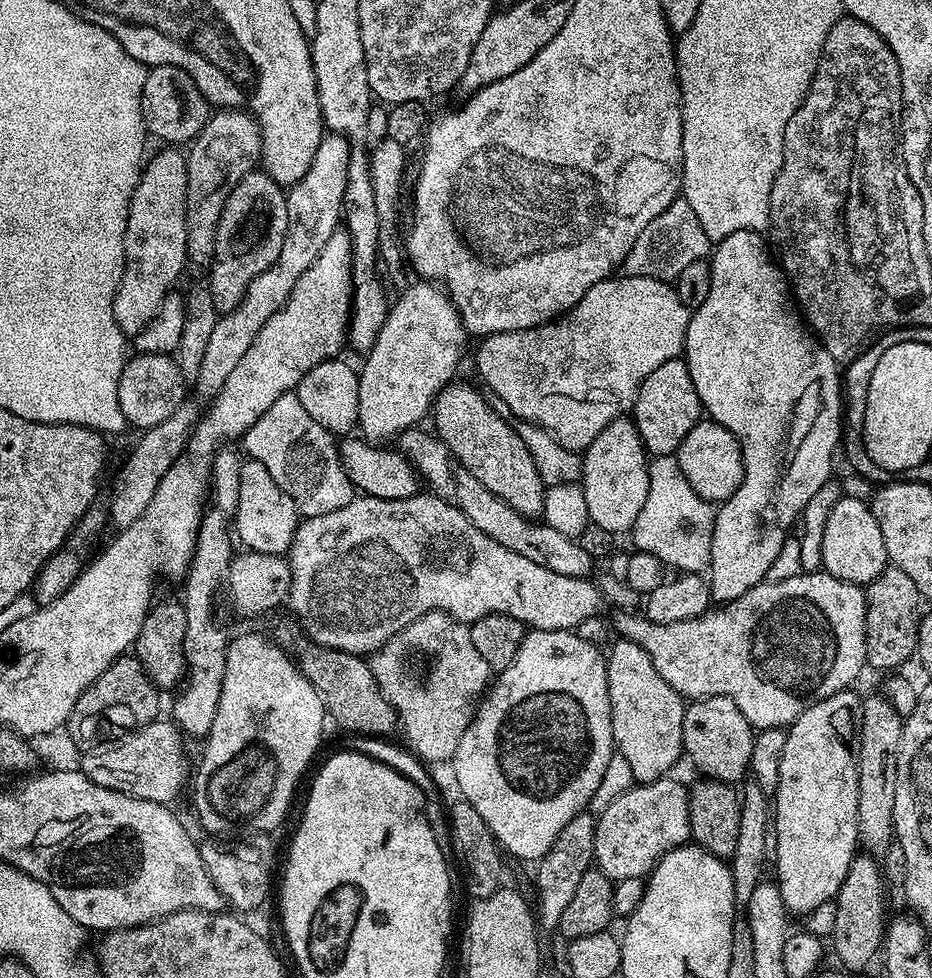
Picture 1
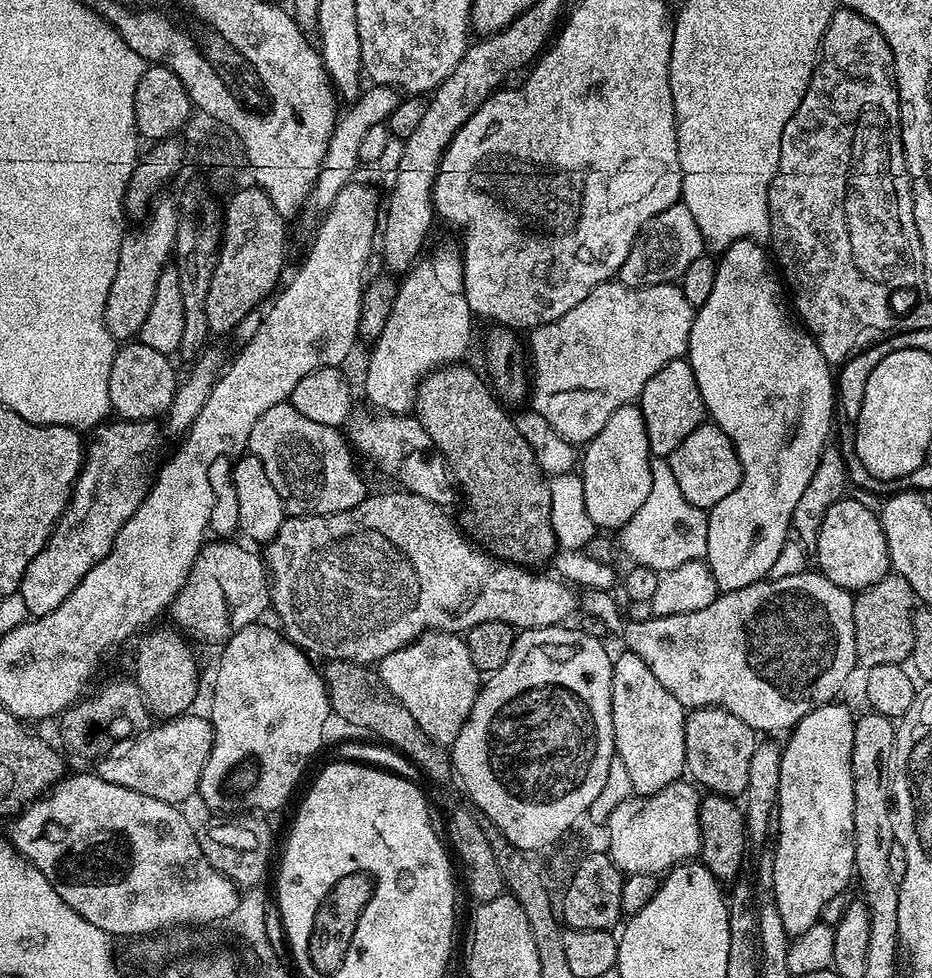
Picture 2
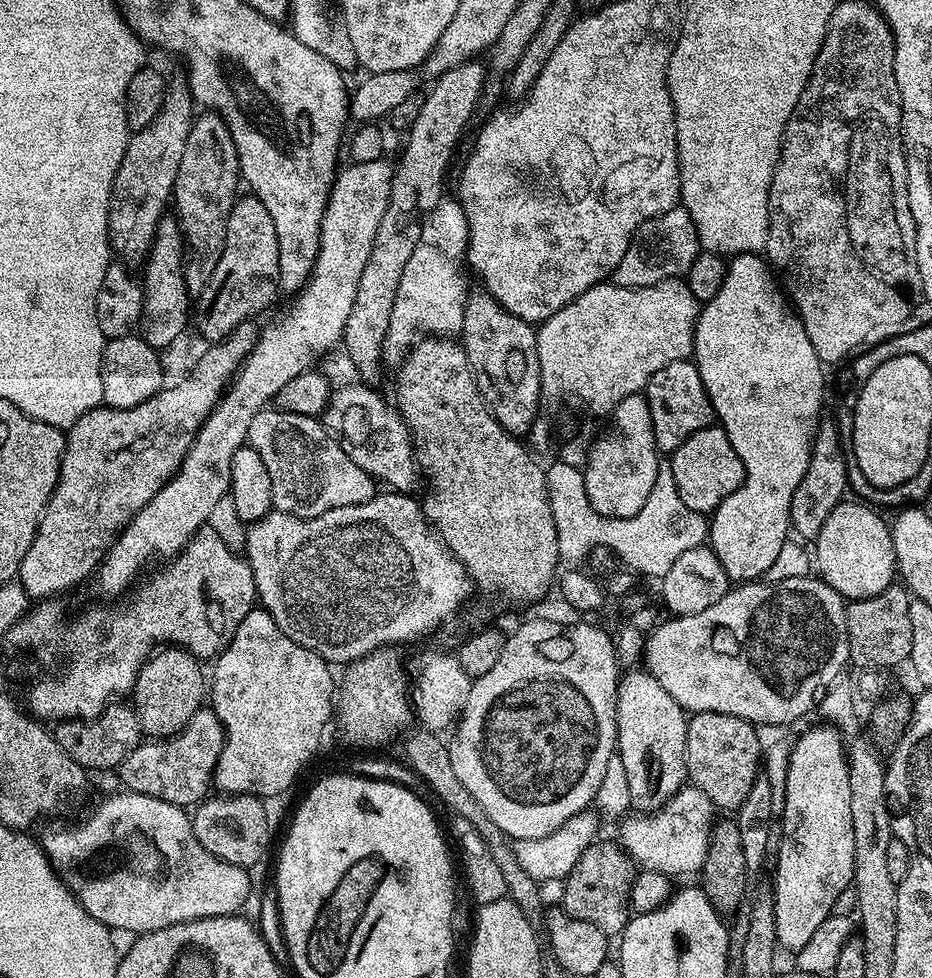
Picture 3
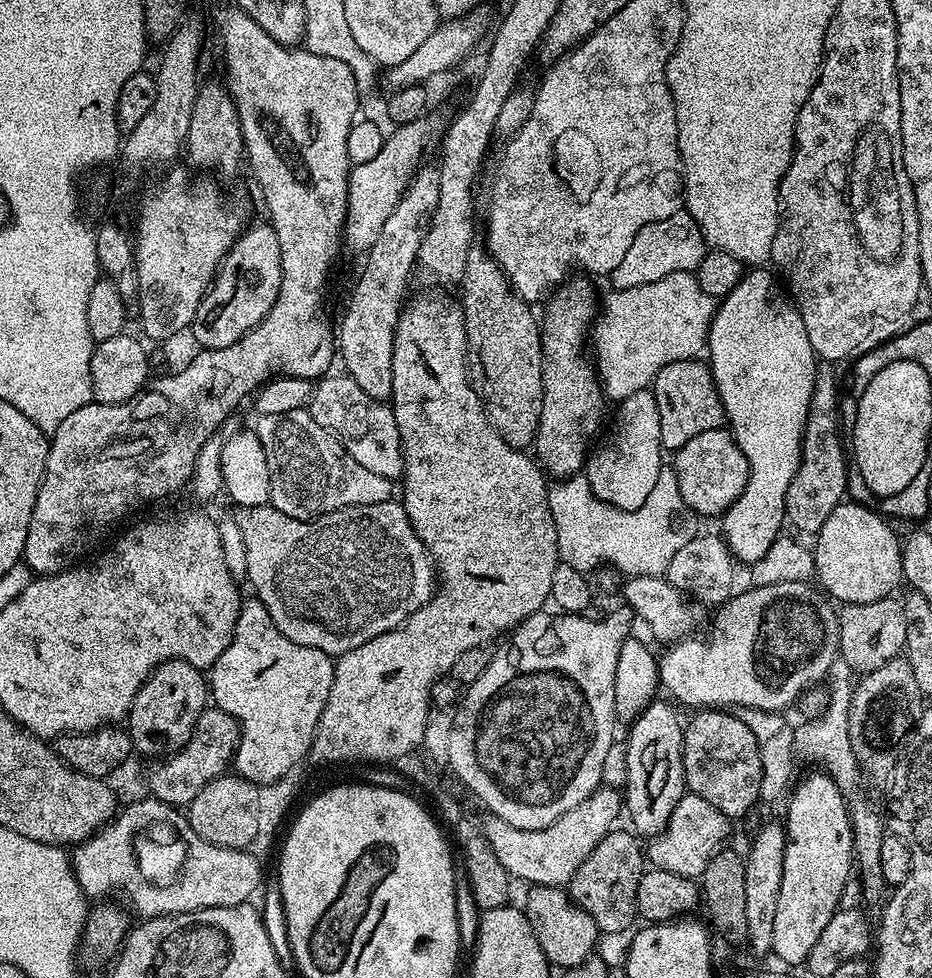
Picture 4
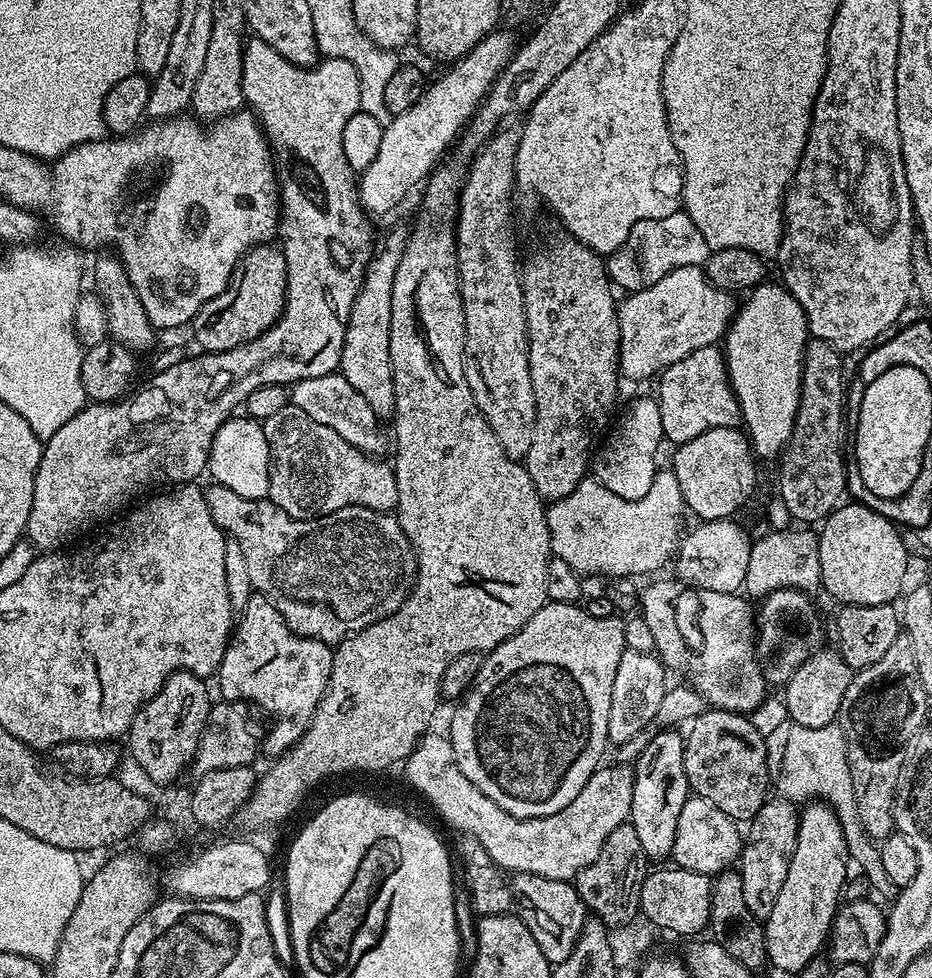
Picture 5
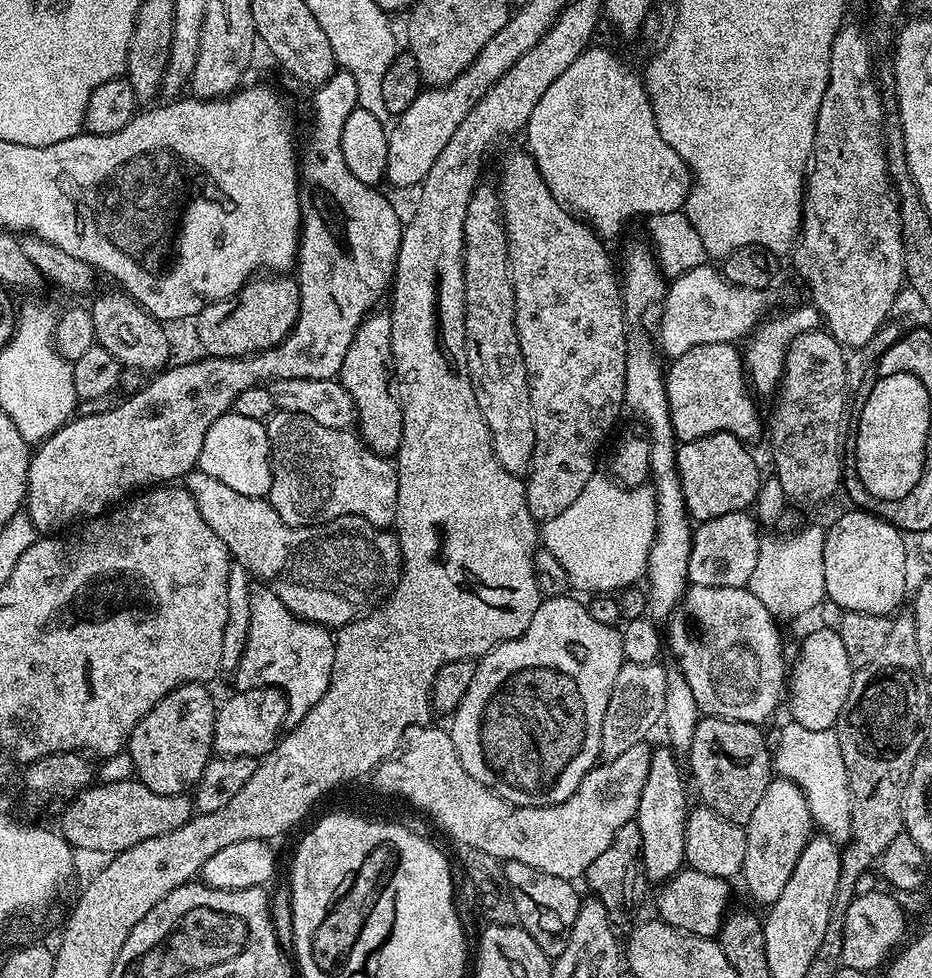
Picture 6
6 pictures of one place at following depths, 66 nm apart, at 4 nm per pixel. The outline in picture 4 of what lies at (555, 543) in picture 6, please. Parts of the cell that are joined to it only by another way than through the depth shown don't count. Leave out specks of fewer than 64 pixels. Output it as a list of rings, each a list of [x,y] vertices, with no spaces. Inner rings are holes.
[[[668,466],[661,467],[658,482],[654,485],[654,490],[650,490],[650,498],[646,498],[646,502],[642,502],[642,506],[638,506],[638,510],[633,512],[612,508],[606,502],[602,502],[590,490],[588,477],[584,474],[570,476],[553,483],[548,490],[548,505],[554,518],[554,530],[558,530],[561,561],[585,574],[591,573],[593,568],[605,563],[612,564],[628,578],[640,575],[663,577],[670,566],[670,558],[674,558],[674,554],[678,554],[678,550],[682,550],[686,542],[690,542],[698,535],[696,528],[698,517],[690,510],[690,506],[686,506],[682,490],[678,490],[676,473]]]

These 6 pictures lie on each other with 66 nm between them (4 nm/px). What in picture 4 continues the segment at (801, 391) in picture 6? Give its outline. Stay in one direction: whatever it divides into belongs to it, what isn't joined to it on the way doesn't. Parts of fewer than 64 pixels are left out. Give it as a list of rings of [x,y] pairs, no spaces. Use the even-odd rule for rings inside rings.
[[[821,371],[817,375],[814,394],[810,398],[810,410],[800,443],[800,465],[786,490],[784,515],[787,523],[793,524],[800,532],[820,532],[826,518],[830,518],[832,511],[845,499],[850,464],[846,459],[845,445],[844,448],[840,445],[840,424],[836,421],[836,403],[839,400],[835,378],[830,373]]]

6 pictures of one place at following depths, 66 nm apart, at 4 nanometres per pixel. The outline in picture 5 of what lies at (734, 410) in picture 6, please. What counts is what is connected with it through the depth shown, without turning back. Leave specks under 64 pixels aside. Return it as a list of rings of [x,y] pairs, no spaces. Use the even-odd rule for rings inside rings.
[[[719,347],[686,354],[682,362],[674,362],[674,366],[660,373],[658,383],[660,389],[654,392],[654,398],[660,404],[662,430],[669,445],[679,446],[690,442],[690,438],[698,438],[698,434],[707,428],[735,428],[741,423],[740,407],[728,382],[728,368],[724,365],[724,354]]]

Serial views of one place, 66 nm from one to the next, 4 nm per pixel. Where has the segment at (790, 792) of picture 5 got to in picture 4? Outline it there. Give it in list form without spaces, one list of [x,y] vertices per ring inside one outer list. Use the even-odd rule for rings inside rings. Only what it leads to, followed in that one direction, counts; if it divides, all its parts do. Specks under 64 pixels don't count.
[[[837,657],[831,663],[826,680],[827,684],[830,682],[828,688],[826,687],[827,705],[829,707],[824,712],[824,718],[806,720],[808,722],[800,725],[796,730],[794,728],[790,736],[790,746],[793,755],[799,761],[802,759],[812,763],[812,766],[825,768],[841,791],[850,792],[854,790],[852,788],[857,778],[860,778],[860,771],[854,758],[849,734],[849,710],[852,705],[854,673],[845,659]]]

